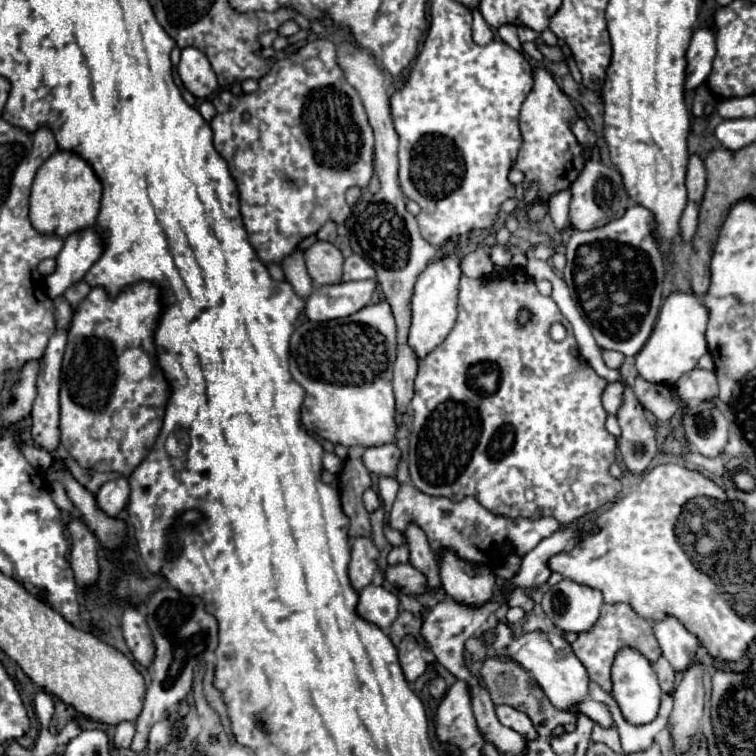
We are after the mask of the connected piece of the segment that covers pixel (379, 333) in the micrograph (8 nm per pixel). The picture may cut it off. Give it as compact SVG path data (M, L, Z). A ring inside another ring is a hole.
M387 300L369 304L351 318L331 322L299 322L291 334L291 376L305 388L301 424L307 432L343 446L379 446L395 442L395 398L393 398L393 360L397 356L397 330Z

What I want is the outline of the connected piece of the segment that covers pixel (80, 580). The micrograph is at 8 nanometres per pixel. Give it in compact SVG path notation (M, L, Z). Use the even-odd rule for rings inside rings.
M71 520L67 524L73 548L71 548L71 568L75 572L75 580L79 588L93 586L99 578L99 562L97 562L97 538L91 530L79 520Z

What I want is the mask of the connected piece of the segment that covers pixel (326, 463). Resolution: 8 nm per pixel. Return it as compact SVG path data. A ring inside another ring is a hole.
M325 452L323 456L323 468L333 474L341 471L343 460L332 452Z

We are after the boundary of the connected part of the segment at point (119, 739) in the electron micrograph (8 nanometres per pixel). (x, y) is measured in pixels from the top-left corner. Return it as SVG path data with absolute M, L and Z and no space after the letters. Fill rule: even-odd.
M121 722L117 724L115 732L115 746L117 748L127 748L135 736L135 724L133 722Z

